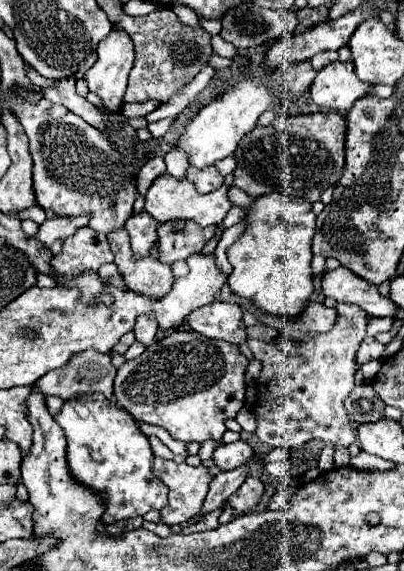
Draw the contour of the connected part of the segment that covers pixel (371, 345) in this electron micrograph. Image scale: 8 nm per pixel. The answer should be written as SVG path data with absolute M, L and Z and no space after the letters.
M367 336L367 338L361 342L361 346L359 346L357 362L359 362L359 364L365 364L365 362L369 362L369 360L379 360L381 354L383 354L383 350L385 350L385 346L383 346L381 342L377 342L375 338L369 338L369 336Z

